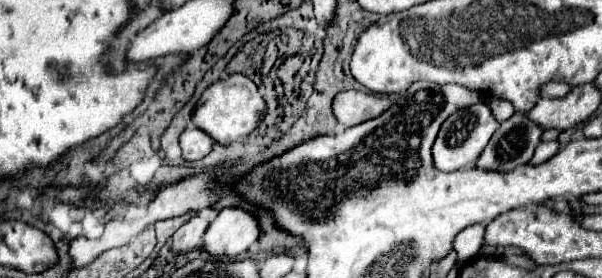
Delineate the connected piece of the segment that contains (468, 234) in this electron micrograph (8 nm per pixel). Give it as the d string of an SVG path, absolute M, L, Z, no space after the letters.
M471 226L469 230L459 232L459 236L455 238L455 252L459 262L467 262L479 254L483 244L483 230L485 226Z

